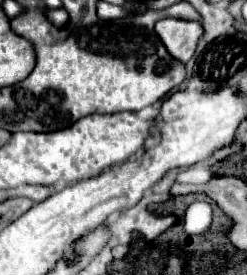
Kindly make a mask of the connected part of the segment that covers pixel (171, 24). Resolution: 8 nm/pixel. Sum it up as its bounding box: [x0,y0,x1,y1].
[154,18,204,62]

